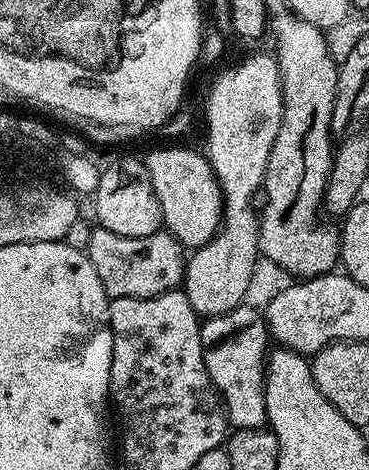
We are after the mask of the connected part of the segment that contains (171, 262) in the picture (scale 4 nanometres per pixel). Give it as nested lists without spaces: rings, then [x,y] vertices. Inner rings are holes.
[[[100,228],[89,231],[91,264],[103,284],[106,295],[115,298],[150,298],[178,289],[185,277],[186,251],[172,234],[160,229],[151,236],[115,236]]]

